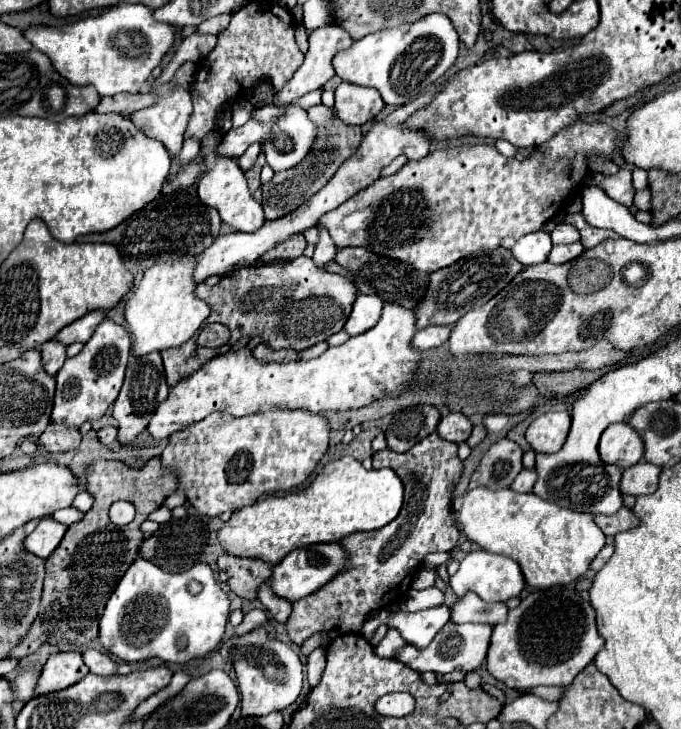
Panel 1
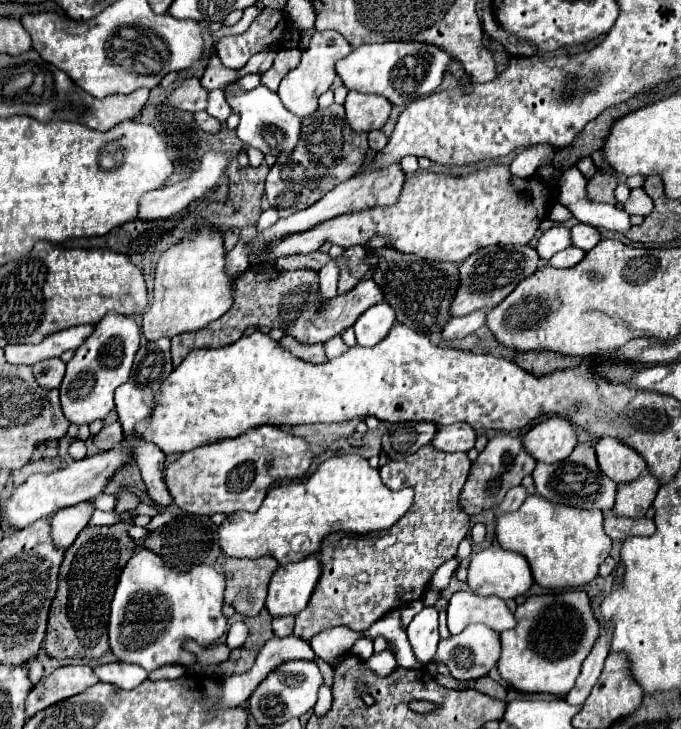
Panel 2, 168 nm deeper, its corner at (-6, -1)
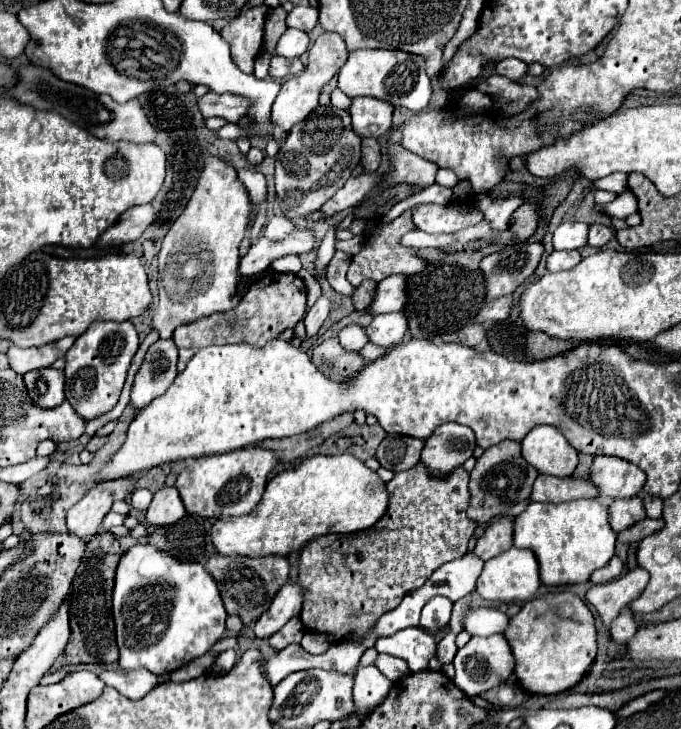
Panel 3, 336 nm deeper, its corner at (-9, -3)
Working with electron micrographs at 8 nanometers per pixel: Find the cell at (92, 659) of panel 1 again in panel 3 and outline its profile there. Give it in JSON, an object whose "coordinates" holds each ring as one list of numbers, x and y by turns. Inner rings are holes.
{"coordinates":[[112,670,112,672,102,672,100,678,104,680,106,686,116,688,122,696,130,700,140,700,142,696,148,694,154,686,166,680,166,676,154,676,148,670]]}

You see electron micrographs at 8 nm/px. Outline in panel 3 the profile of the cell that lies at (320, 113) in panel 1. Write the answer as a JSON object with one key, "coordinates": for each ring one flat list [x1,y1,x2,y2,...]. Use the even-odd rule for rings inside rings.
{"coordinates":[[322,32,308,50,308,64,306,64,304,74,294,76,282,84,280,94,276,96,276,102,272,106,272,120,278,126,282,126,284,130,290,130,294,124,302,122,318,106,318,98,320,98,322,88,332,80,332,76,338,74,338,70,342,68,346,58,348,58,348,50,346,50,346,44,340,38,340,34]]}

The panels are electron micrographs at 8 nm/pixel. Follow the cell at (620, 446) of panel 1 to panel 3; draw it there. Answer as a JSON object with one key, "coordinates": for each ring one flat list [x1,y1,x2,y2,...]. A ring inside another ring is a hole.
{"coordinates":[[596,456,590,478,598,486,600,496,610,498,636,496,646,482,646,474,638,466,616,456]]}

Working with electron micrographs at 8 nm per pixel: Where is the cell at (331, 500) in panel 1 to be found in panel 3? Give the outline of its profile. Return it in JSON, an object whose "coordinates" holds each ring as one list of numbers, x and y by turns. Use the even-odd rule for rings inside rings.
{"coordinates":[[336,454,336,456,310,456,306,458,298,468,284,470,276,474,264,492,264,498,258,504,258,512,250,516,238,516,238,518,220,518,212,526,212,542,216,550,224,556,240,554,240,556,284,556,288,558,292,552,300,552,302,546,322,534,334,532,334,534,350,534,360,532,370,526,374,526,382,514,386,514,388,506,388,494,386,494,386,482,380,480,380,476,370,470,362,460,354,458,352,454]]}

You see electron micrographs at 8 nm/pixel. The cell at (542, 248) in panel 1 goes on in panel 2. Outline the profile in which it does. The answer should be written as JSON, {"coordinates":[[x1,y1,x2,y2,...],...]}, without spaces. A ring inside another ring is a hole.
{"coordinates":[[559,224,559,226,553,226,549,228,541,238,539,238,539,244,537,244,537,254,545,260,549,260,553,254,565,250,571,246,571,230,565,226,565,224]]}

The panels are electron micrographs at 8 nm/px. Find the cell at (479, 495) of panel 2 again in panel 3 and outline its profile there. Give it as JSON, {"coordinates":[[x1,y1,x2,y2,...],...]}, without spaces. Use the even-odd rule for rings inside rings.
{"coordinates":[[504,440,496,446,490,446,478,458,476,468,470,472,470,506,466,510,468,518,478,524,486,524,496,516,506,514,516,502,522,502,530,496,536,476,538,470,522,458,518,442]]}

